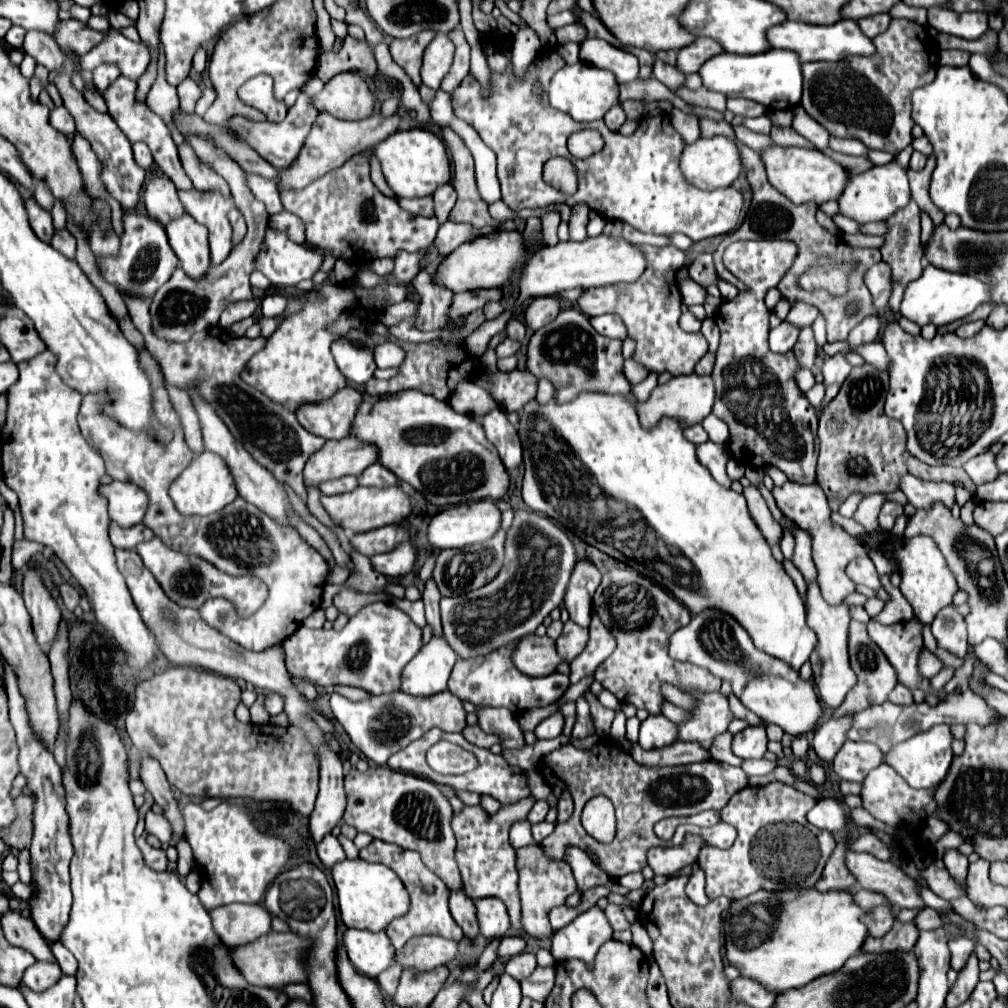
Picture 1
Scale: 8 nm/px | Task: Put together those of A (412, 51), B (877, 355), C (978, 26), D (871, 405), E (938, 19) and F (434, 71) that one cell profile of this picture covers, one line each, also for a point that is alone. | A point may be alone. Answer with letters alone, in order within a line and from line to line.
A
B
C E
D
F

